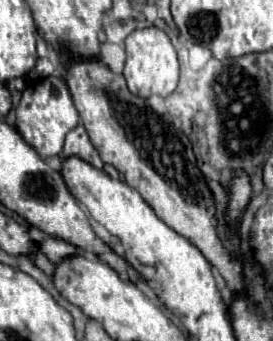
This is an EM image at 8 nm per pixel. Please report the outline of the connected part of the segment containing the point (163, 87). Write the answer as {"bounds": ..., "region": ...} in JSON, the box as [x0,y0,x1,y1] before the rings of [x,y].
{"bounds":[123,28,179,98],"region":[[[143,28],[137,32],[131,32],[125,40],[127,48],[127,62],[123,76],[127,80],[127,86],[131,94],[149,98],[149,96],[169,96],[179,82],[179,62],[177,52],[169,40],[169,36],[159,28]]]}

